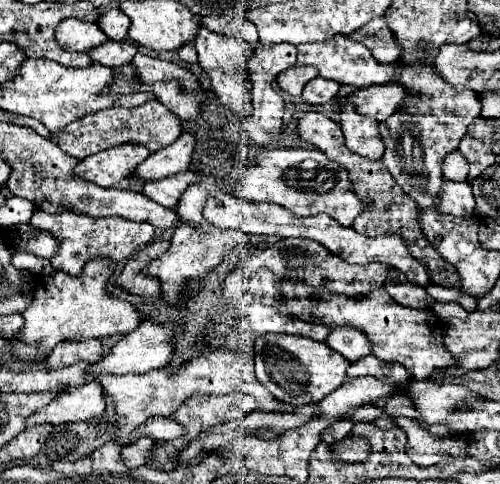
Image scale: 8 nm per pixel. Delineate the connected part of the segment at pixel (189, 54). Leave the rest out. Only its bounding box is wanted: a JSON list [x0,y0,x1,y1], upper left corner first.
[177,42,197,64]

